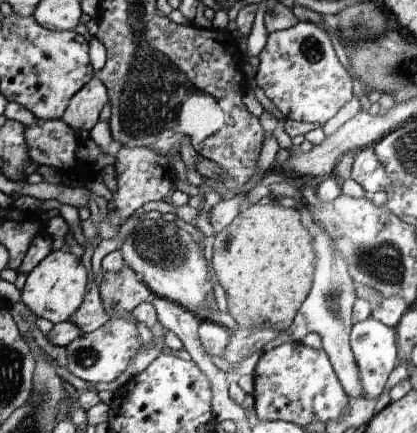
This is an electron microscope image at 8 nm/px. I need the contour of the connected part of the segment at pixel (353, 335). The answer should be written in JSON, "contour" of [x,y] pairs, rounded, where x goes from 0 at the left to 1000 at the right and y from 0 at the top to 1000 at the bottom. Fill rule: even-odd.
{"contour":[[[885,734],[875,741],[849,748],[839,764],[839,792],[851,838],[861,852],[859,885],[871,889],[871,917],[899,921],[918,905],[933,864],[952,848],[950,755],[938,755]]]}

